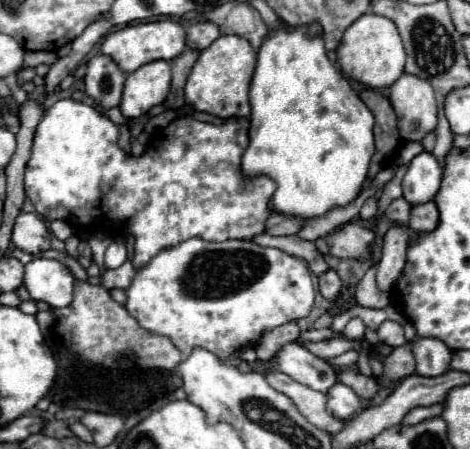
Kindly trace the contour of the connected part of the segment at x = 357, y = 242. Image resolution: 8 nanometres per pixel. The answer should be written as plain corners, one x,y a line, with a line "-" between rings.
356,219
344,223
338,231
326,235
326,243
330,255
334,257
352,257
352,259
370,259
370,243
374,241
374,233
360,227

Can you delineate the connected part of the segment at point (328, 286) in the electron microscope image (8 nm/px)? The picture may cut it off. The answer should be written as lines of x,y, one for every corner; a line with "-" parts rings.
328,269
326,273
318,275
318,287
320,287
320,293
328,301
334,301
342,291
342,281
340,281
340,277
338,277
338,273
334,269

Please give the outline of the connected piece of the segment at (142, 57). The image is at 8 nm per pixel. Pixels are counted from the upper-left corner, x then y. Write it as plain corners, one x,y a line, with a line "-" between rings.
172,19
126,25
114,33
110,33
106,37
106,41
102,43
102,53
110,55
118,63
118,67
126,73
132,73
134,69
138,69
150,61
156,61
156,59
170,61
170,59
178,57
184,49
186,49
186,31
178,21
172,21

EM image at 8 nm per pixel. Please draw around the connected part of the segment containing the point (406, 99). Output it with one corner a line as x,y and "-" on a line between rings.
404,73
390,87
390,103
398,115
398,131
404,141
422,141
438,123
434,89
426,79

